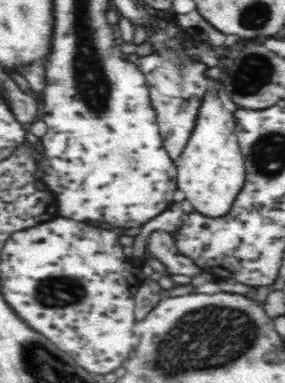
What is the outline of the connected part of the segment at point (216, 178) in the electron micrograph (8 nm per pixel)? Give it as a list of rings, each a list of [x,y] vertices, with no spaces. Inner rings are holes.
[[[209,90],[209,96],[202,100],[199,114],[196,118],[196,126],[181,153],[181,156],[174,161],[177,167],[177,185],[178,193],[181,198],[187,198],[193,208],[197,208],[196,212],[202,216],[221,218],[228,214],[229,209],[236,199],[237,194],[243,189],[246,177],[246,168],[244,158],[238,145],[238,138],[234,124],[234,111],[225,107],[223,99],[217,95],[217,90]]]

